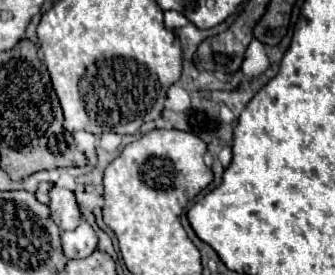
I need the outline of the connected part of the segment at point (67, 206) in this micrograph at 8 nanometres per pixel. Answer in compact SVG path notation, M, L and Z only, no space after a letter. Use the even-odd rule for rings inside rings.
M54 186L50 190L50 204L48 204L48 208L50 208L52 222L60 230L74 230L80 224L80 220L82 220L82 214L80 214L78 204L74 200L74 194L70 190Z

